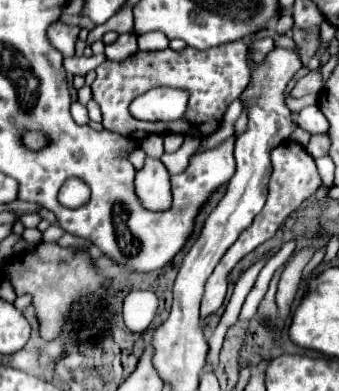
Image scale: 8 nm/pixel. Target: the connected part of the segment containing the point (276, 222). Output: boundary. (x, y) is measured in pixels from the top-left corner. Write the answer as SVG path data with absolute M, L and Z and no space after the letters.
M286 141L281 143L278 147L271 151L271 165L272 173L270 174L270 181L268 183L268 199L266 199L266 205L264 209L254 217L252 225L240 233L238 241L226 251L226 255L222 257L222 261L216 265L214 273L210 275L208 283L206 283L206 293L204 293L204 299L202 299L202 311L200 315L202 317L208 317L212 313L216 313L222 303L224 303L224 297L226 297L226 287L228 287L228 275L230 271L236 267L236 263L248 255L250 251L254 251L258 245L262 245L264 241L272 239L274 233L278 231L278 227L282 225L282 221L294 211L298 209L298 205L308 199L310 195L316 193L316 189L322 185L320 181L320 175L318 175L318 169L316 169L316 163L314 159L308 155L308 151L304 147L300 147L298 143L294 141Z

